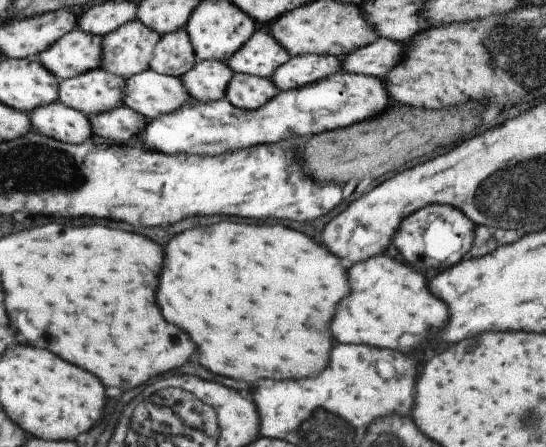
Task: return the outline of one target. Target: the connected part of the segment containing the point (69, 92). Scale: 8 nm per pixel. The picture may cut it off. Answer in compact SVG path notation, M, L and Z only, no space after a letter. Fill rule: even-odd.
M101 68L60 82L58 100L88 117L124 106L127 78Z

